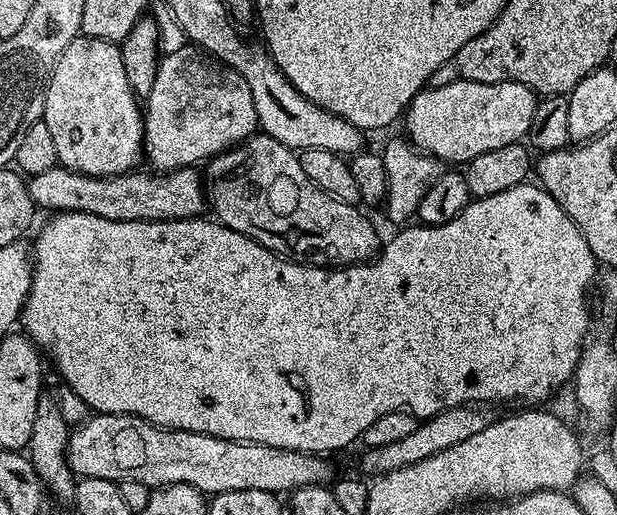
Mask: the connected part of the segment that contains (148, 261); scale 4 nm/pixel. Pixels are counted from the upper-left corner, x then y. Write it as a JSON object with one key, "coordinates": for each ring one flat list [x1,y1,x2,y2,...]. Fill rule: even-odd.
{"coordinates":[[524,184,514,186,505,192,497,192,497,196,485,196,468,202,467,207,460,212,449,224,440,226,424,226,422,224,407,224,399,230,391,239,382,243,381,249,375,257,366,264,357,266,340,266,338,268,320,268,284,260,269,248,257,244,245,234,238,234,228,226,218,221,206,222,206,217,182,218,176,222,122,222,121,220,105,220,85,212,69,212,64,210,56,213,43,226,43,231,33,242,33,269,31,272,31,287,27,293,27,299,23,305,21,326,28,338,39,347,40,351,49,353,55,357,55,366,59,374,64,378,65,386,71,389,84,401,89,408,93,407,97,414,134,414,136,418,143,418,153,425,169,430,188,430,194,434,208,434,214,438,227,438,230,442,256,442,262,446,276,446,286,450,301,450,308,454,326,455,326,450,343,450,350,442,358,443,365,428,377,420,377,416,385,416,390,410,408,410,415,418,426,420,437,416,437,412,457,408,458,406,474,406,476,404,491,404,487,402,523,402,528,407,535,408,550,396,551,390,563,386,572,381,575,369,579,363,579,354,583,351,587,334,587,289,592,289,596,281,597,263,585,236,573,224,573,220,563,211,557,200,549,196,549,192,538,184]]}

